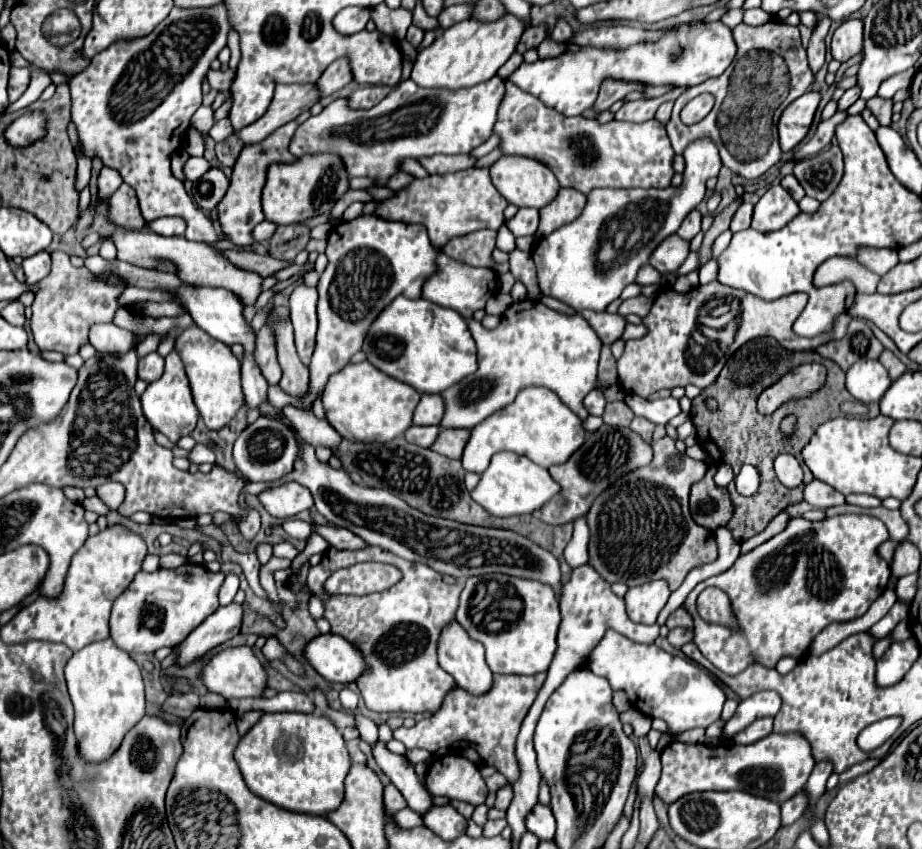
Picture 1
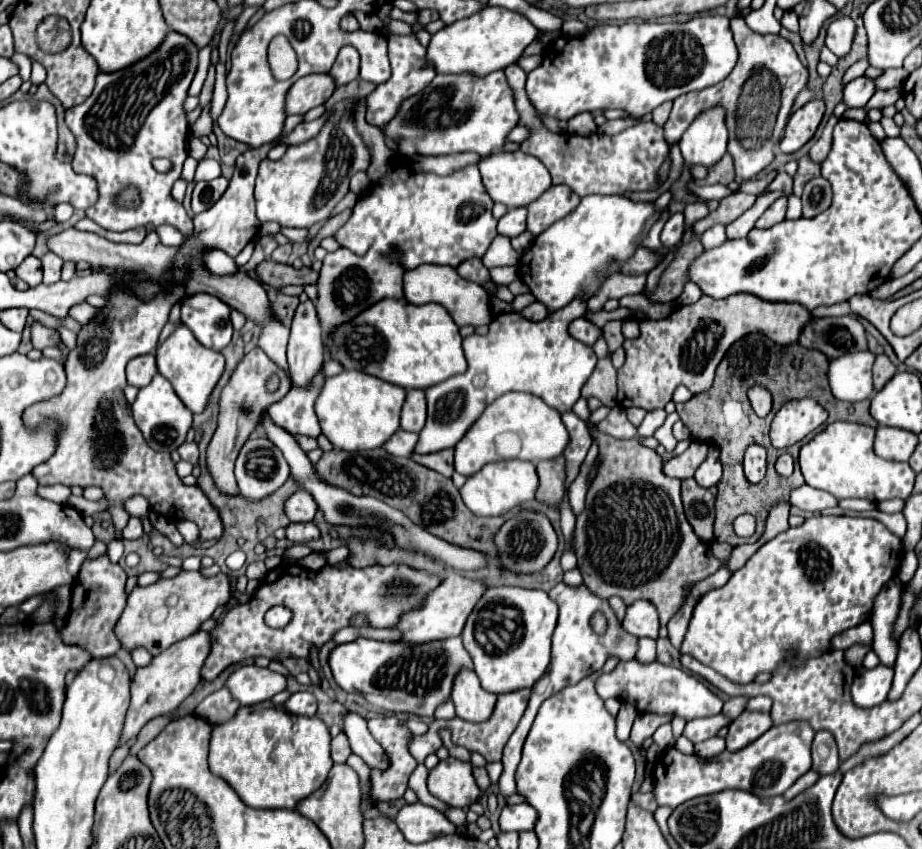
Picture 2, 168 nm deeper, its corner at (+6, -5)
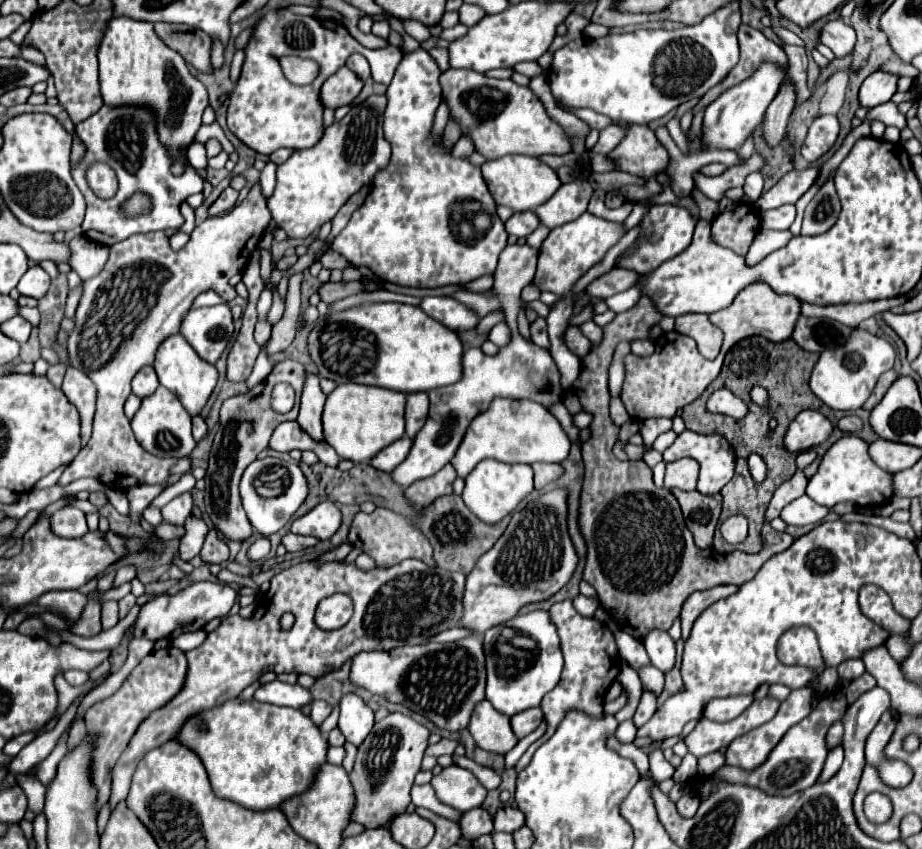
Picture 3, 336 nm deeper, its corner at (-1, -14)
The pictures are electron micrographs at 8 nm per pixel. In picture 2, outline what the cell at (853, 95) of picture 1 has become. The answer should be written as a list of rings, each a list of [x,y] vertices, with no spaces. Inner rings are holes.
[[[858,77],[844,87],[844,103],[848,107],[864,107],[868,103],[868,99],[872,97],[872,93],[874,93],[872,79]]]

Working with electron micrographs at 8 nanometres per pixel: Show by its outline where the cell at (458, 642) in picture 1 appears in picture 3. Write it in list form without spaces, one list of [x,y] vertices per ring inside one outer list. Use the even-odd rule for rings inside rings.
[[[489,700],[477,704],[469,722],[469,732],[481,750],[499,756],[505,756],[519,742],[519,738],[511,730],[509,718],[497,712],[489,704]]]

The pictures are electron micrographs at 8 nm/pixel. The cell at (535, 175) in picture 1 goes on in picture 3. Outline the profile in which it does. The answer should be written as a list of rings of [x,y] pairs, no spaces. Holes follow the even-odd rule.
[[[503,156],[491,162],[487,160],[481,168],[493,200],[501,206],[511,208],[513,212],[535,210],[539,204],[545,204],[561,186],[555,170],[543,164],[539,158],[531,158],[531,156]]]

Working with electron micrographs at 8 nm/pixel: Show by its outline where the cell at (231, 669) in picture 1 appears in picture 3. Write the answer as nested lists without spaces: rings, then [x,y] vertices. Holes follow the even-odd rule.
[[[269,682],[263,684],[257,692],[255,692],[255,700],[259,702],[269,702],[269,704],[277,704],[277,706],[289,706],[289,708],[303,708],[307,704],[311,704],[311,692],[299,684],[285,684],[285,682]]]

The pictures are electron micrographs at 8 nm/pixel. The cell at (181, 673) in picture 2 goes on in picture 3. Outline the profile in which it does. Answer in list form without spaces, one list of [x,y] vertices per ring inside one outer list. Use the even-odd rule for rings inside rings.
[[[169,646],[163,650],[153,650],[133,668],[129,678],[121,684],[121,688],[113,696],[95,702],[85,712],[87,732],[97,736],[97,744],[93,744],[93,768],[89,768],[89,776],[93,776],[93,786],[97,788],[97,814],[101,812],[111,794],[111,768],[115,766],[121,752],[129,744],[133,732],[137,730],[137,724],[149,712],[167,704],[183,688],[185,674],[187,674],[187,660],[179,648]]]

